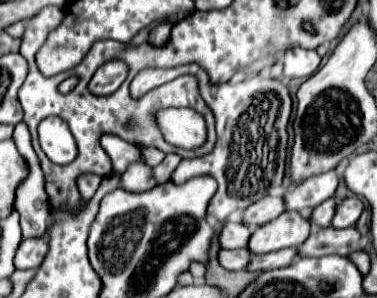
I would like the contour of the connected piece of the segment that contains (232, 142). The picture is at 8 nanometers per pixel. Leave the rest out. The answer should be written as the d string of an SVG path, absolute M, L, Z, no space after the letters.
M186 64L180 68L164 70L164 68L146 68L142 70L130 84L130 94L140 98L144 90L152 90L164 82L178 78L180 74L192 74L198 78L200 96L210 106L216 118L216 146L210 154L182 160L172 174L172 182L180 184L200 174L210 174L218 180L218 192L210 200L208 214L226 220L234 210L246 210L256 200L264 198L274 188L282 186L284 178L284 158L286 158L286 124L292 112L292 98L288 88L274 78L246 78L242 82L226 82L226 84L212 84L208 74L196 66Z

